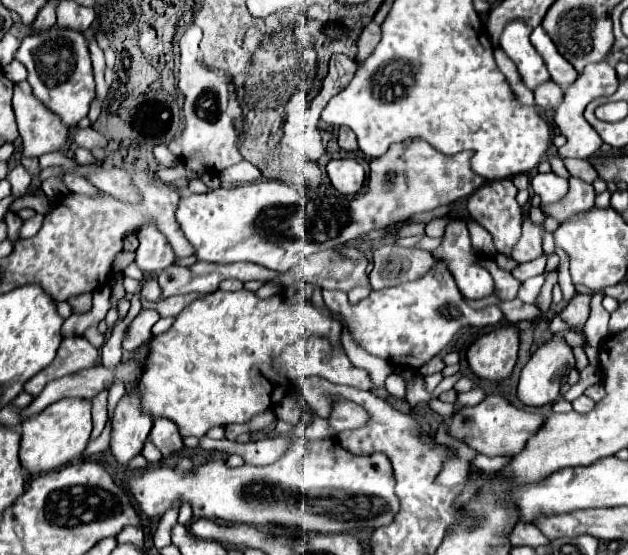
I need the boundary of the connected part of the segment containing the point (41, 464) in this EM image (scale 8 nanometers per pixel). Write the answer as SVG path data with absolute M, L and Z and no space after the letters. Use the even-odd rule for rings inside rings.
M63 398L47 406L43 412L27 418L27 422L23 422L21 426L19 458L23 468L29 470L33 476L57 470L59 466L71 462L75 456L79 456L85 450L91 430L93 430L91 400Z

